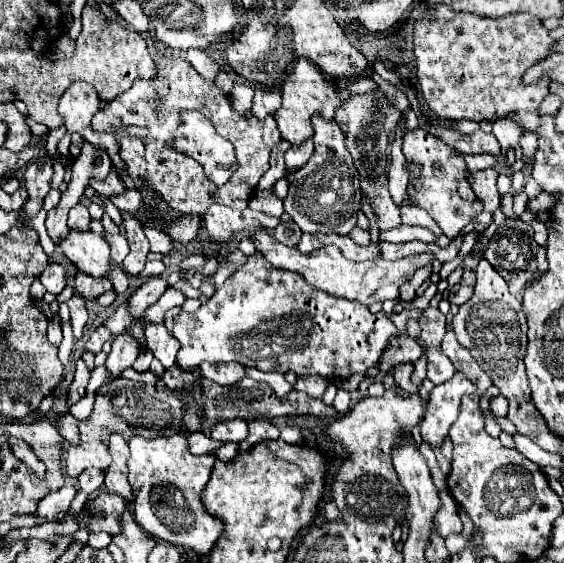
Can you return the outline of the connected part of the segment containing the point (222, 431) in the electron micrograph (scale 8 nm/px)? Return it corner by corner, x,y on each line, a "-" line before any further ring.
241,418
217,422
213,432
211,432
211,438
219,440
223,444
227,444
227,442
241,442
241,440
245,440
245,436
247,436
247,422
241,420

